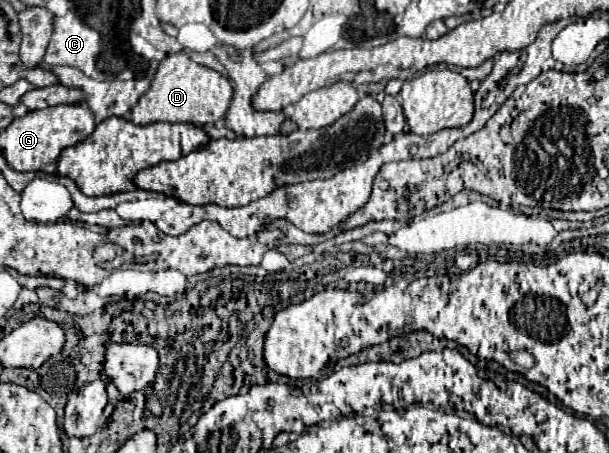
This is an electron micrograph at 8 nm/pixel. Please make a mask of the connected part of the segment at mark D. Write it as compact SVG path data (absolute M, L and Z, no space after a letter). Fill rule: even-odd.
M185 53L167 55L151 81L149 91L131 109L131 121L135 125L149 125L157 121L167 123L195 123L211 125L225 117L233 99L233 87L219 71L191 61Z

